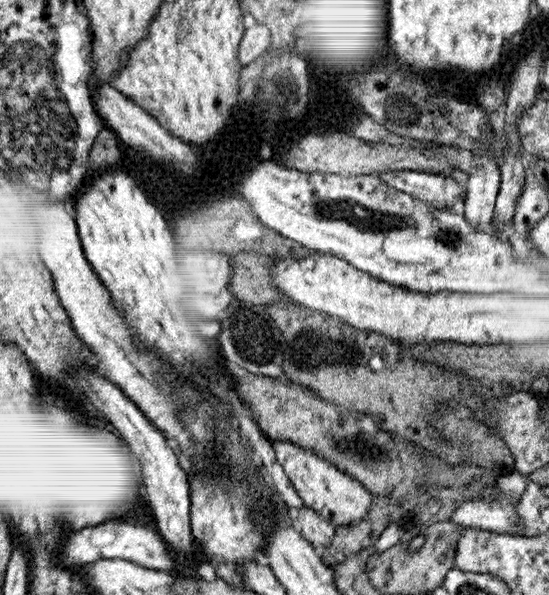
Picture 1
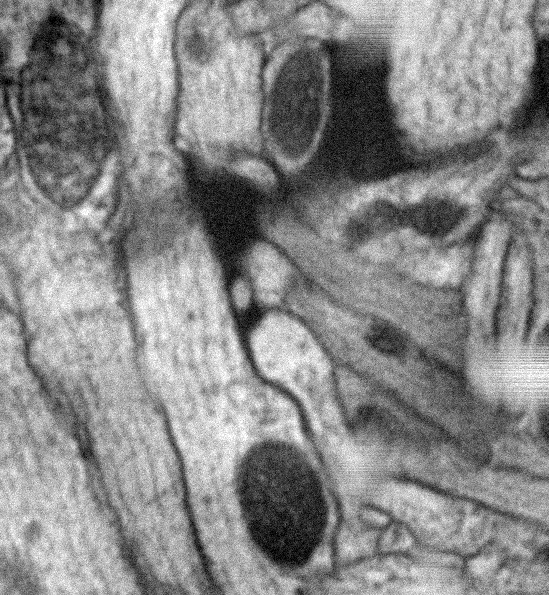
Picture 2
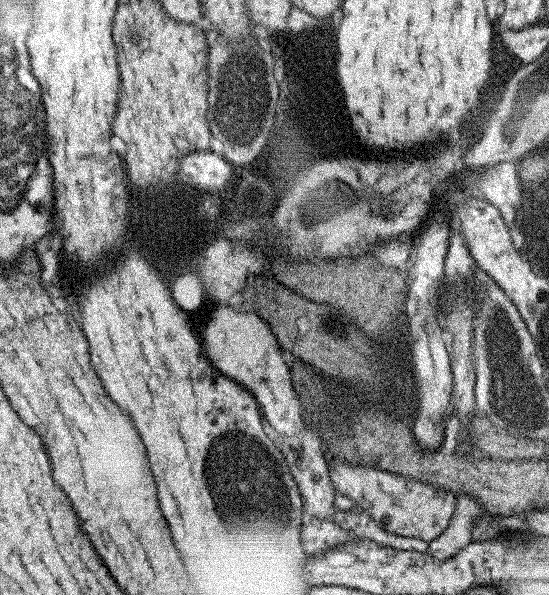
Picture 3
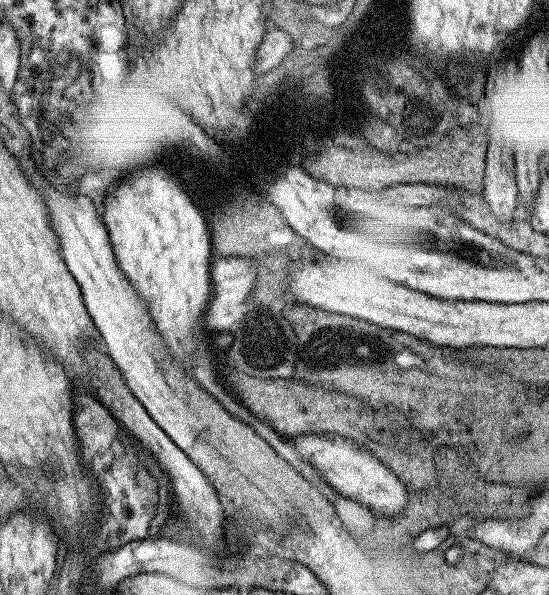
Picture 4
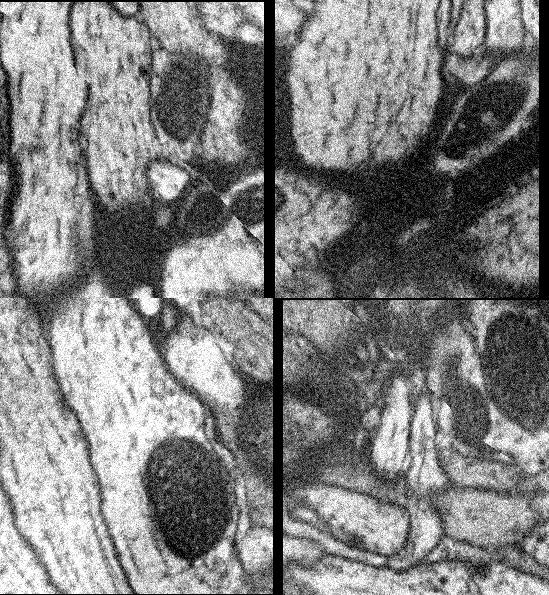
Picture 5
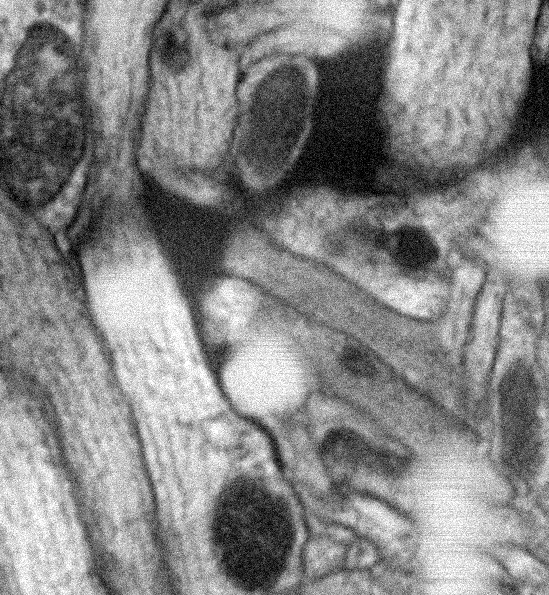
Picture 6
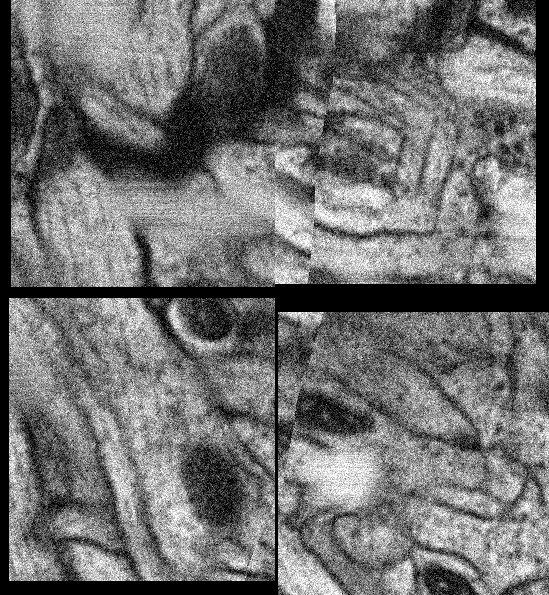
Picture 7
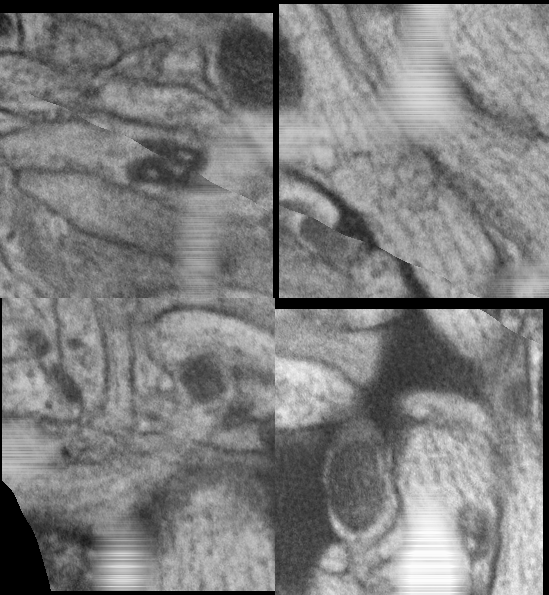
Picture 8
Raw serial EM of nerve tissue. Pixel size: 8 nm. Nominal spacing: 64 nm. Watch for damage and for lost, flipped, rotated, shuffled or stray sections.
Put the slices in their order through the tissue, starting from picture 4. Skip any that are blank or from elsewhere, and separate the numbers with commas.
4, 1, 7, 8, 6, 2, 3, 5

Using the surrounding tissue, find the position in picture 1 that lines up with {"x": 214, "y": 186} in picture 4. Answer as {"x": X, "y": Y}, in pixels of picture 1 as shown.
{"x": 175, "y": 184}

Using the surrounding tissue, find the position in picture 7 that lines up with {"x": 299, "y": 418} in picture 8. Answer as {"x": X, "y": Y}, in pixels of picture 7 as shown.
{"x": 274, "y": 153}

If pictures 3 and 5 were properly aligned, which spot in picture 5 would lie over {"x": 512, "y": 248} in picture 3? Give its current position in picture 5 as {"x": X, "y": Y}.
{"x": 453, "y": 255}

